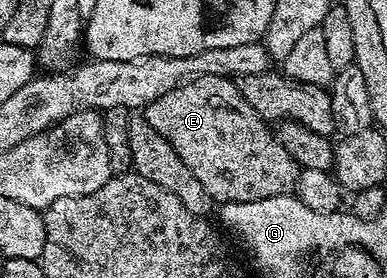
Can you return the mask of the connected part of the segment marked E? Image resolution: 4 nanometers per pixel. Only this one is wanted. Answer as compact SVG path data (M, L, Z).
M205 75L177 87L173 91L165 91L161 99L149 103L145 107L145 120L157 135L165 135L165 139L181 155L185 167L197 175L201 187L209 191L209 195L217 203L236 201L249 203L257 199L282 197L296 188L300 168L299 164L285 151L285 147L275 138L272 126L264 121L249 103L245 103L245 95L241 95L238 84L232 78Z

